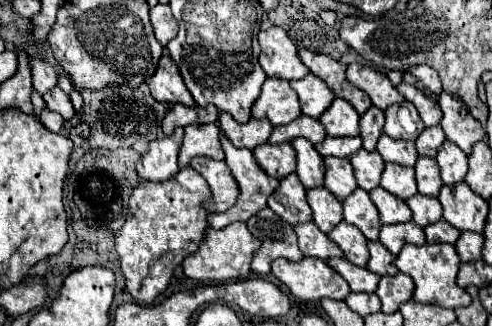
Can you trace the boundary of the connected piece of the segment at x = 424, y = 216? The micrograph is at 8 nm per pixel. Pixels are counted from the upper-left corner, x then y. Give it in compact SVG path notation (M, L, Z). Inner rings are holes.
M413 195L407 199L409 209L413 211L413 221L421 227L427 227L431 223L437 223L441 219L441 205L437 197L427 197L427 195Z

